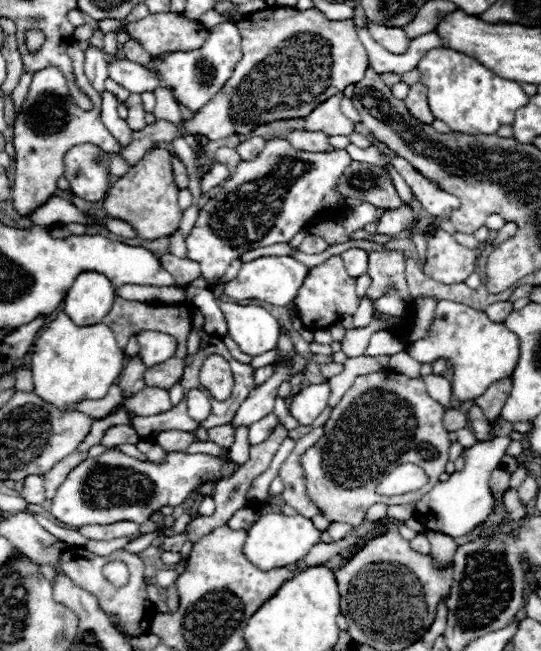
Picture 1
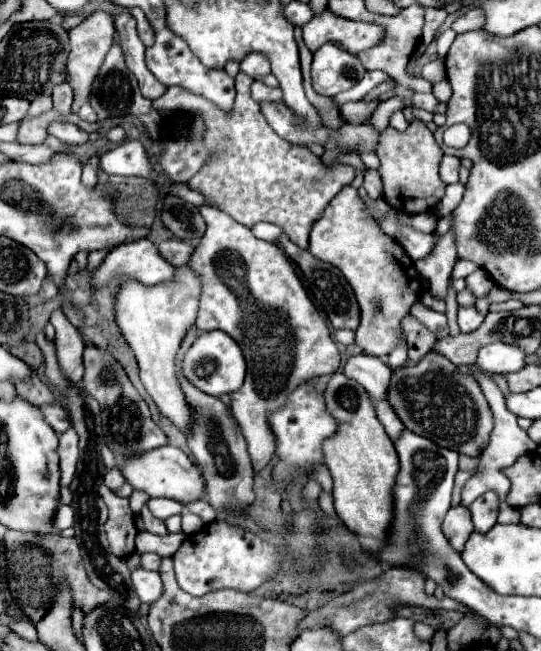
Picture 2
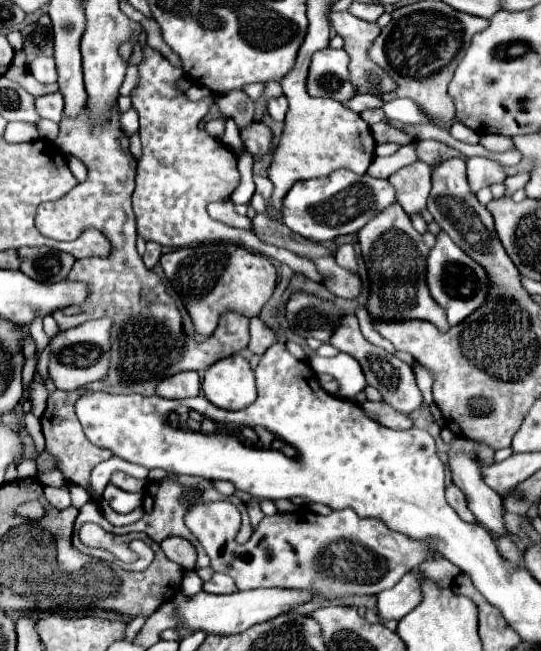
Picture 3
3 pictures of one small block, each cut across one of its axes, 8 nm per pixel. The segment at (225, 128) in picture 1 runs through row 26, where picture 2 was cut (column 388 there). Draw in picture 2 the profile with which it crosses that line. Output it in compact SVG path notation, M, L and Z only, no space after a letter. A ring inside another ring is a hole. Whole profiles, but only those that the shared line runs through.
M344 186L324 210L320 222L314 224L310 248L316 258L334 264L344 272L344 278L354 290L360 304L360 326L356 330L356 344L368 356L388 356L400 344L406 344L402 332L402 318L422 294L422 278L404 248L384 236L368 216L364 216L364 202L358 190Z

